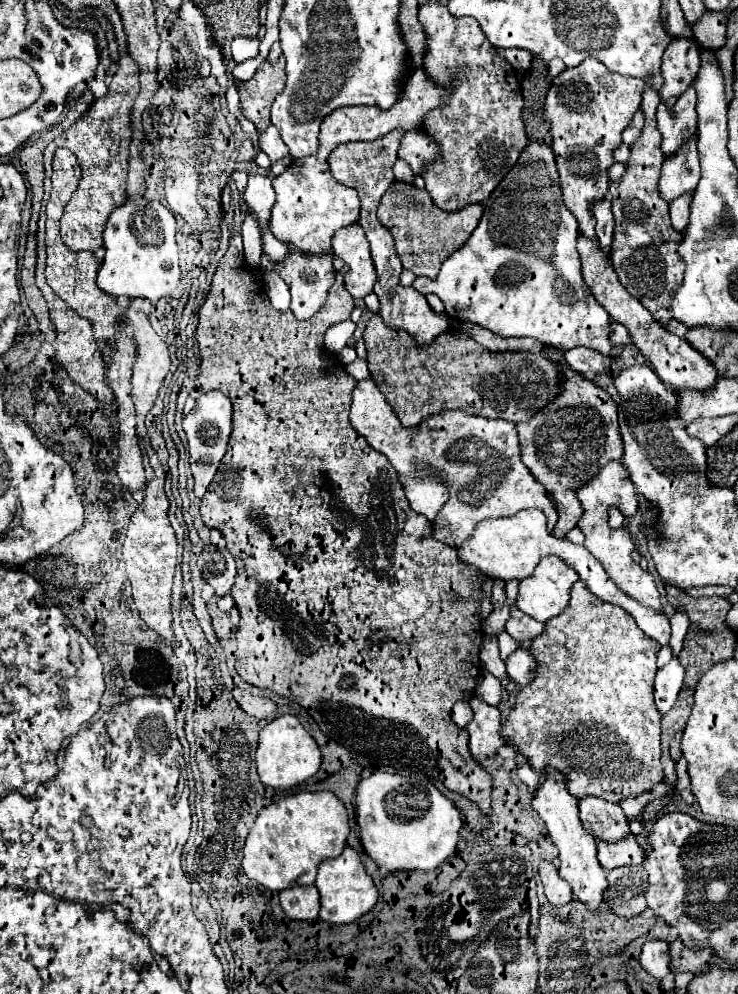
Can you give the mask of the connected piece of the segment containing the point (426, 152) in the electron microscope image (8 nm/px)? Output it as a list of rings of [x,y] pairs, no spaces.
[[[410,130],[400,142],[398,156],[412,166],[414,174],[420,174],[424,164],[438,158],[438,144],[422,130]]]

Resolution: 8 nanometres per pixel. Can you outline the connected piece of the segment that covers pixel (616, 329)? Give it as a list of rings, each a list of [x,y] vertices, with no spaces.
[[[614,320],[611,321],[611,332],[609,337],[613,346],[623,346],[624,344],[628,345],[632,343],[628,330],[626,330],[622,324]]]

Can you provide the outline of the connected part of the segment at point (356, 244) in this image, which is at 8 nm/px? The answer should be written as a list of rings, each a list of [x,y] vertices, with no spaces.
[[[350,224],[348,228],[340,228],[340,232],[334,236],[334,252],[348,266],[348,272],[344,274],[346,290],[354,298],[368,296],[376,282],[376,272],[362,226]]]

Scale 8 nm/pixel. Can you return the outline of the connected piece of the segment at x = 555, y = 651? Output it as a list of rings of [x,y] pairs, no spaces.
[[[576,582],[568,608],[548,620],[544,634],[532,642],[530,652],[536,660],[536,676],[518,692],[516,704],[502,724],[506,744],[516,748],[538,774],[544,774],[546,766],[564,774],[568,778],[568,792],[578,800],[598,796],[608,802],[620,802],[628,796],[636,798],[650,792],[654,784],[664,782],[660,766],[662,716],[654,706],[658,650],[660,644],[640,632],[636,620],[626,610],[598,600],[582,582]]]

